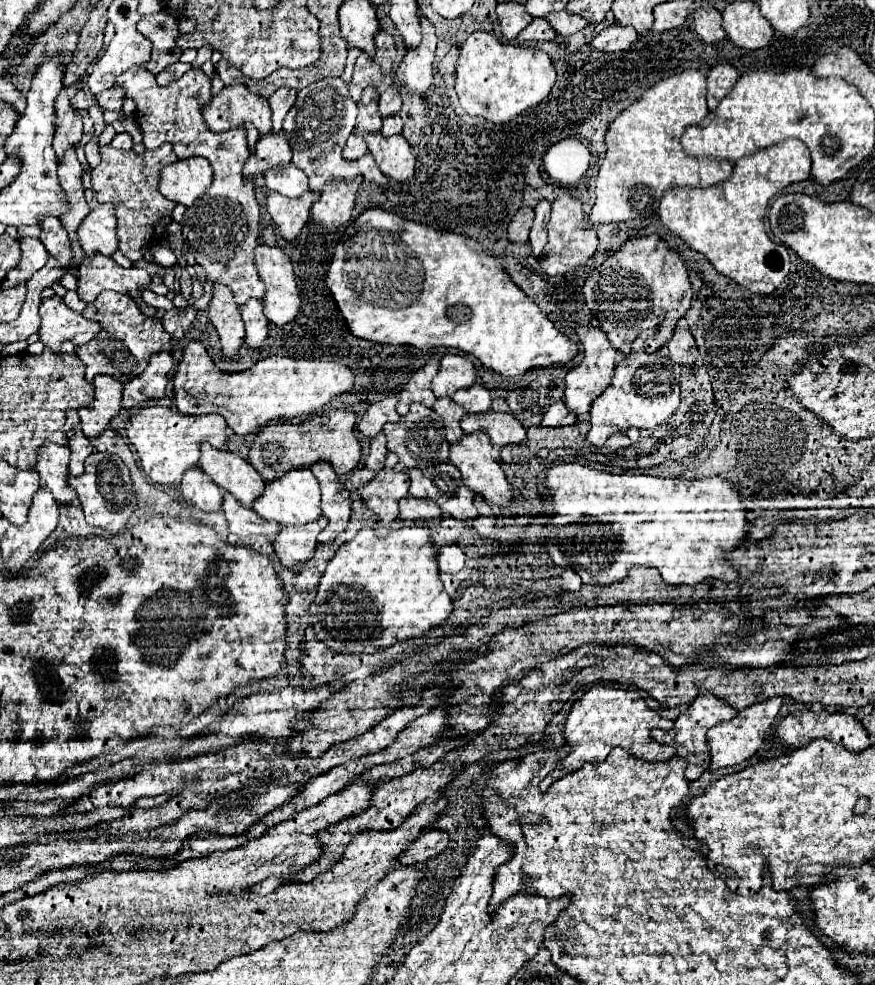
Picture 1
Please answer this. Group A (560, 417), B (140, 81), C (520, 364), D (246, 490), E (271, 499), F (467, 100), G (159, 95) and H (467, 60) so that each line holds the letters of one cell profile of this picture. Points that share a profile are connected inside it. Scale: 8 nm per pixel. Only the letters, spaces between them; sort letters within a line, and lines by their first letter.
A
B G
C
D
E
F H

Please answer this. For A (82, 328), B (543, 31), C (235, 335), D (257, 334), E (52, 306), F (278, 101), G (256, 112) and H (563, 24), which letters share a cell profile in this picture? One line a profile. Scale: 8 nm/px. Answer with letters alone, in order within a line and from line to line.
A E
B
C
D
F
G
H

